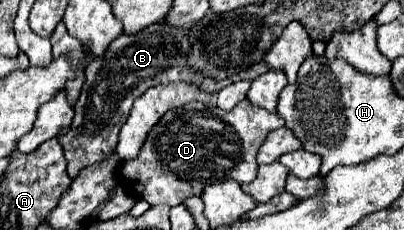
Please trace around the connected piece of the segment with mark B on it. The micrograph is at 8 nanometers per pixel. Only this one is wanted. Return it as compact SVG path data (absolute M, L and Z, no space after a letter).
M154 24L140 30L134 36L128 34L118 36L108 46L102 58L88 64L82 96L74 108L72 128L68 134L58 138L58 142L64 148L64 156L68 160L68 174L72 178L82 168L92 166L94 162L102 162L106 160L106 156L114 154L118 132L124 126L134 100L142 96L148 88L170 82L190 82L190 84L198 82L200 88L204 90L204 76L190 70L186 60L188 52L190 42L184 34L184 28Z

